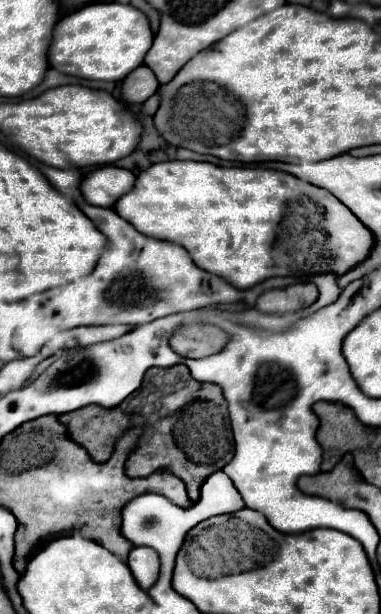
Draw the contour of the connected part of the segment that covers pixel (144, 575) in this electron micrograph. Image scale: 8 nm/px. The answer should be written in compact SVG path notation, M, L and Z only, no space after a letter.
M136 546L130 550L128 556L128 566L140 584L140 588L150 590L152 584L156 584L158 574L160 574L160 560L156 550L146 548L146 546Z

